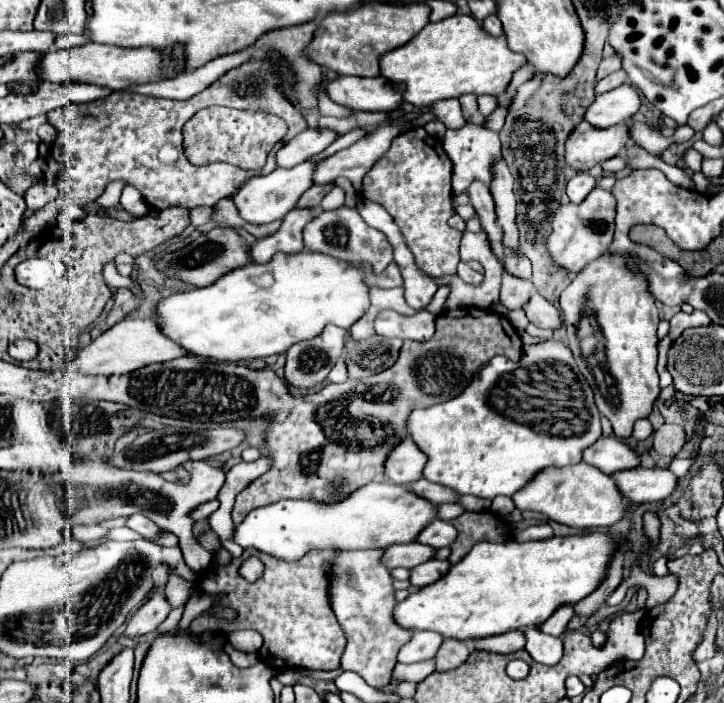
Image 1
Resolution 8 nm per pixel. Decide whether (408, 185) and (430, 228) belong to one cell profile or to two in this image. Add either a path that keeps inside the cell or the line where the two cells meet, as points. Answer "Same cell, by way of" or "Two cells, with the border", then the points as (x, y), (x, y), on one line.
Same cell, by way of (428, 201)

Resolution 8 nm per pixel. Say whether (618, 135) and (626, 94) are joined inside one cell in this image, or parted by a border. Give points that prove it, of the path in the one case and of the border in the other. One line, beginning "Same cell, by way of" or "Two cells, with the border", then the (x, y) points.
Two cells, with the border (584, 119), (591, 126), (594, 126), (595, 128), (601, 130), (604, 130), (605, 128), (610, 128), (611, 126), (616, 126), (617, 124), (626, 123)

